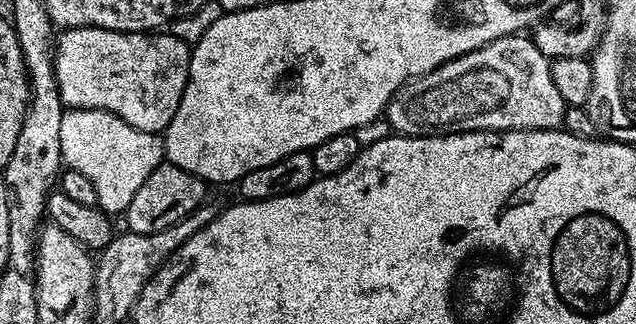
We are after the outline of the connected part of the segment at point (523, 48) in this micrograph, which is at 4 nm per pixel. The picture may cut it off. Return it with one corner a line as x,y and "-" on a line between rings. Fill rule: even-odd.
518,34
515,36
504,36
503,38
499,38
495,42
491,42
487,46
483,46
482,48
476,48
475,50
471,50
467,54
463,54
459,58
455,58
454,60
446,60
443,66
439,66
435,70
431,70
426,76
419,76
409,81
408,84
404,84
399,91
391,98
391,102
386,106
385,111
383,113
384,119
388,121
390,128
394,133
400,134
402,136
435,136
438,134
444,134
446,132
510,132
511,130
547,130
548,128
561,128
565,122
565,109
566,105
563,102
563,98
559,98
559,90
555,86
555,82
551,82
551,70
549,69
549,61
550,57
546,55
544,51
532,39
528,40
528,35

